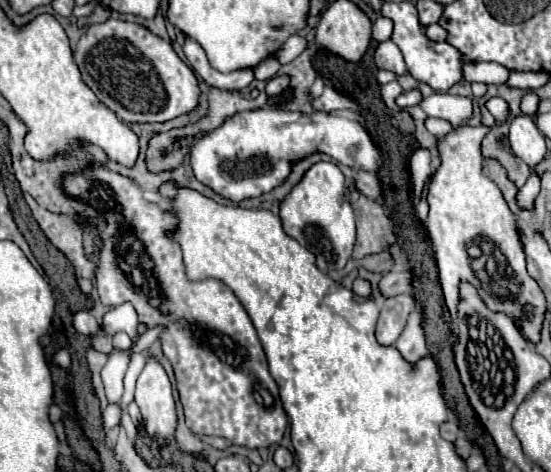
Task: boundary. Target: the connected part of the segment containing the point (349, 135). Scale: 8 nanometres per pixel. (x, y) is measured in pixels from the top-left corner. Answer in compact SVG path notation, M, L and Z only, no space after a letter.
M276 107L242 111L226 119L218 129L186 143L190 143L190 165L196 179L230 201L242 201L272 191L286 179L292 161L316 151L352 169L358 167L374 173L382 167L382 149L366 125L328 113L304 115Z

